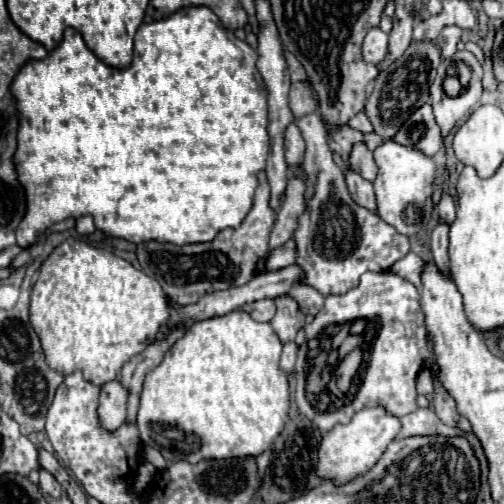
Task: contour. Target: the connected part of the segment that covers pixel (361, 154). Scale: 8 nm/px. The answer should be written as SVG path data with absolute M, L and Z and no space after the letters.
M356 144L350 154L350 166L354 172L364 176L364 180L374 182L376 180L376 164L372 158L372 152L366 148L366 144Z

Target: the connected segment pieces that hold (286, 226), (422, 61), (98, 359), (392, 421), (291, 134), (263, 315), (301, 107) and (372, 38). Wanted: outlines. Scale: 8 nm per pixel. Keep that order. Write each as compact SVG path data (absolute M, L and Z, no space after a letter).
M304 174L288 180L288 188L286 188L282 206L276 214L276 224L272 228L268 252L272 252L272 248L278 248L286 240L292 238L296 224L298 224L298 218L304 214L304 208L306 208L304 192L306 192L306 176Z
M412 40L406 52L392 64L392 68L386 68L378 74L374 80L374 90L366 100L366 116L370 118L374 132L382 136L384 140L392 140L396 132L400 130L402 122L412 116L420 106L424 106L430 100L430 86L436 76L436 68L442 60L440 48L432 40Z
M68 238L54 248L42 264L40 276L30 294L30 322L40 336L48 366L64 376L74 370L82 370L84 378L98 386L114 380L132 356L152 344L156 340L156 332L168 324L168 316L168 296L154 278L136 270L130 262L114 256L112 252L94 248L78 238Z
M384 406L364 408L356 412L348 424L336 424L330 432L324 434L320 444L320 458L318 458L318 476L330 478L336 484L350 482L354 476L372 468L378 458L384 454L386 446L396 438L400 432L400 418L386 412Z
M290 124L286 128L284 148L286 148L286 164L288 166L302 166L302 162L304 162L304 140L302 140L302 134L300 134L296 124Z
M266 298L266 300L258 300L258 302L252 302L252 304L246 304L246 306L242 306L242 310L248 312L258 322L270 322L274 312L276 312L276 306L274 306L274 300Z
M308 80L292 82L292 86L290 86L290 108L292 108L294 118L316 112L318 102L314 98L314 92L312 92L312 86Z
M372 28L364 38L364 46L362 46L364 60L376 64L384 60L386 52L388 52L388 34L382 32L380 28Z

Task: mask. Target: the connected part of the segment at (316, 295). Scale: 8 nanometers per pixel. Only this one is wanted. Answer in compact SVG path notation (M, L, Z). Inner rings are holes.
M298 284L298 286L294 286L294 288L288 292L288 296L292 296L292 298L298 300L300 310L302 310L304 314L316 314L316 312L322 308L322 304L324 304L324 296L322 296L320 292L316 292L316 288L312 288L312 286L308 286L308 284Z

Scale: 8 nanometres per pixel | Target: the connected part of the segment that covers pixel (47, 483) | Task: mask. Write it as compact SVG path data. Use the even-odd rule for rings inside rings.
M40 470L40 482L38 482L38 486L40 486L42 494L48 494L52 498L62 496L62 492L64 492L62 486L56 482L56 478L50 472L46 472L46 470Z

